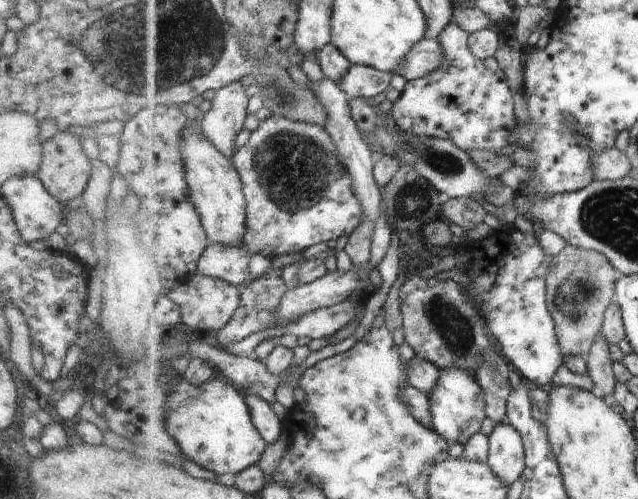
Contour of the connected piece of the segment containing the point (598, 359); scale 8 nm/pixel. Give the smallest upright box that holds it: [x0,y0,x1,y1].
[589,336,618,396]

